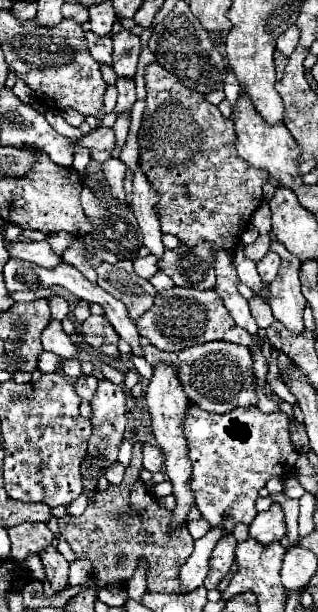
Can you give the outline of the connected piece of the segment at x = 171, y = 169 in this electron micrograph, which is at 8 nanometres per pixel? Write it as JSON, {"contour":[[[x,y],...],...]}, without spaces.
{"contour":[[[150,64],[146,68],[146,112],[144,112],[144,122],[138,134],[138,144],[140,148],[140,158],[142,158],[142,168],[146,170],[146,176],[154,190],[160,194],[160,204],[158,204],[158,214],[160,214],[160,224],[164,234],[174,234],[178,236],[186,246],[196,246],[202,240],[208,240],[214,244],[216,252],[216,292],[226,302],[226,308],[230,310],[234,322],[244,328],[246,332],[258,336],[258,324],[250,316],[250,308],[246,298],[240,296],[236,290],[238,276],[236,268],[232,262],[234,248],[240,244],[240,234],[242,230],[250,224],[250,218],[254,210],[262,202],[262,186],[268,182],[266,170],[258,170],[246,160],[238,158],[234,150],[234,124],[232,120],[224,118],[218,110],[218,106],[210,104],[200,92],[186,88],[174,74],[166,72],[160,64]]]}

